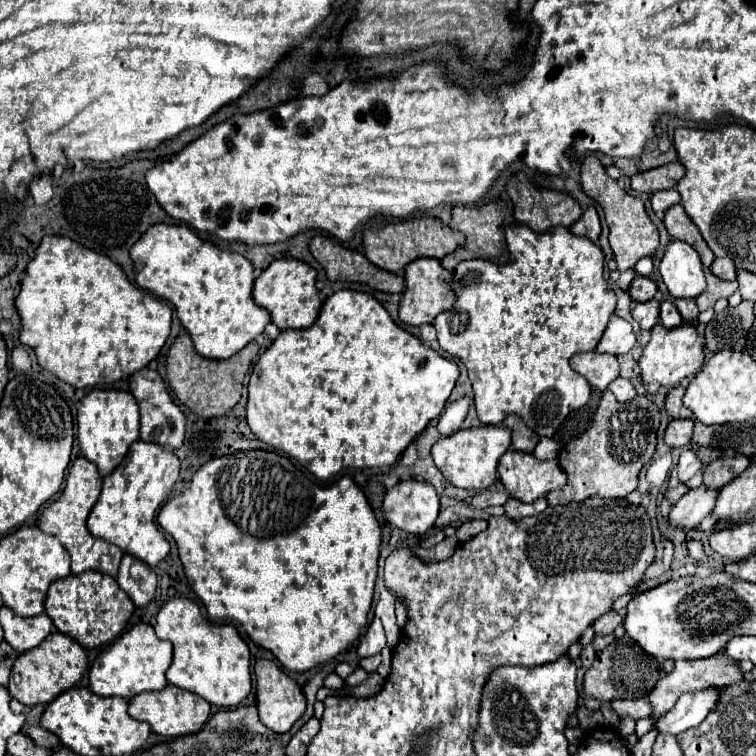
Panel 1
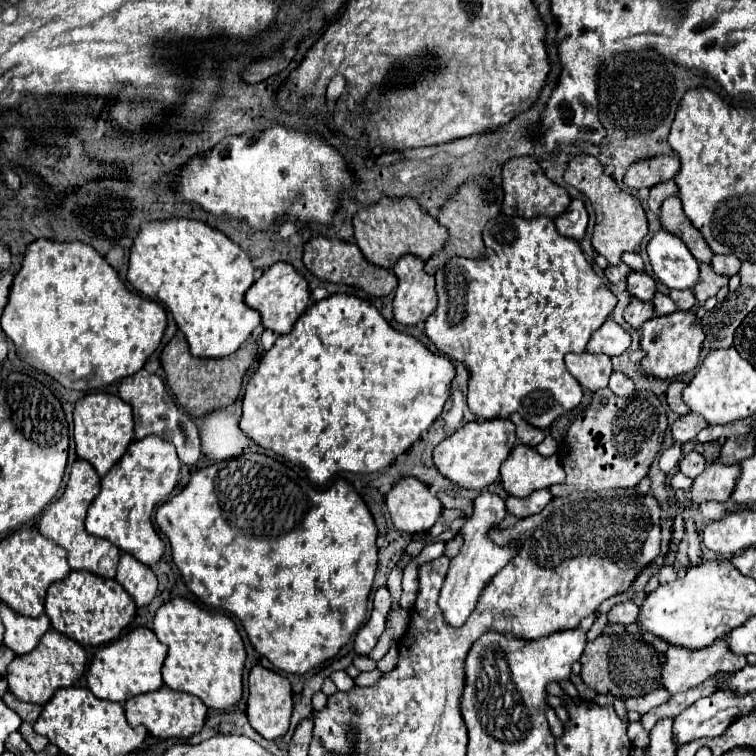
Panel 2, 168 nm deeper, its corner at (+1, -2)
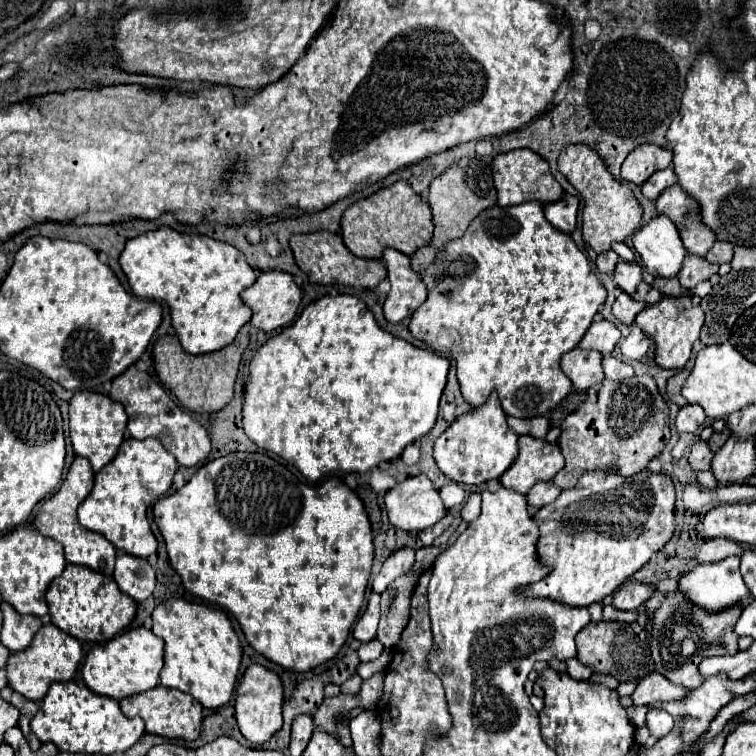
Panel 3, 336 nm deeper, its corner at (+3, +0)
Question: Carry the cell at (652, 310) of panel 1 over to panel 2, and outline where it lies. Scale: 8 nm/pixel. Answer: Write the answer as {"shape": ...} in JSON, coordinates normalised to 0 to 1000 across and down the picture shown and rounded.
{"shape":[[[836,394],[833,402],[828,405],[825,410],[825,423],[836,431],[836,434],[847,434],[854,423],[860,423],[865,418],[865,410],[862,410],[862,402],[860,399],[849,399],[849,397],[841,397]]]}

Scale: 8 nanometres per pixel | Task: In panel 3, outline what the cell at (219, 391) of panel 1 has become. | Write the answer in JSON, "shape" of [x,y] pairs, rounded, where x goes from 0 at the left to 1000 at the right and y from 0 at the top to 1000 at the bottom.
{"shape":[[[325,429],[312,450],[280,468],[265,468],[265,471],[254,471],[249,466],[241,463],[241,455],[233,444],[220,442],[212,444],[204,452],[204,487],[206,495],[212,500],[212,505],[238,529],[238,534],[243,540],[249,540],[251,545],[288,545],[294,542],[310,524],[310,505],[312,505],[312,495],[315,495],[315,484],[320,476],[323,463],[331,455],[331,442],[328,442],[331,431]]]}

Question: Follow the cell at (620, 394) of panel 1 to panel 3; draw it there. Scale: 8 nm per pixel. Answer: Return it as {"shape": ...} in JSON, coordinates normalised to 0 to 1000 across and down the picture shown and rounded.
{"shape":[[[799,471],[796,484],[799,484],[802,500],[807,500],[807,503],[831,503],[839,497],[839,489],[833,481],[828,481],[817,474],[810,474],[810,471]]]}

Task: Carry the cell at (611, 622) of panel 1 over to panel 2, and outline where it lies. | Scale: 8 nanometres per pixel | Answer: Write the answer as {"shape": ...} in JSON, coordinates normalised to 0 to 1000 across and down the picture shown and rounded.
{"shape":[[[831,794],[831,796],[820,796],[815,802],[810,802],[810,807],[804,810],[804,823],[810,825],[836,825],[844,820],[844,799]]]}

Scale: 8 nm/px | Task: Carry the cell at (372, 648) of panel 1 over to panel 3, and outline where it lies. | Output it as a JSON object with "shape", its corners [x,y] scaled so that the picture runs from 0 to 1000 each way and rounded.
{"shape":[[[489,786],[487,802],[479,812],[479,817],[471,823],[466,839],[474,849],[489,849],[497,841],[497,831],[503,823],[503,788],[500,786]]]}

